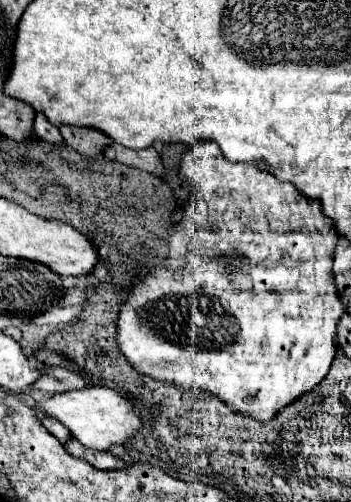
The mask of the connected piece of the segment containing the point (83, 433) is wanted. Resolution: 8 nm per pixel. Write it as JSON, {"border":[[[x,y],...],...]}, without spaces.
{"border":[[[85,388],[61,392],[45,400],[35,400],[33,410],[39,410],[55,420],[59,420],[73,438],[77,438],[89,450],[109,450],[115,444],[127,442],[141,426],[133,404],[109,388]]]}

